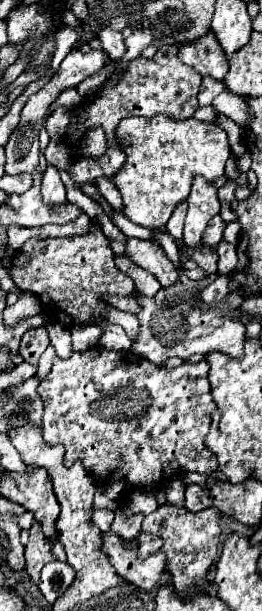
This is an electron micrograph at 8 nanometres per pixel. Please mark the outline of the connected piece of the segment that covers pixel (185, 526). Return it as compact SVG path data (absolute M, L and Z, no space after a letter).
M162 505L154 513L144 517L142 531L164 539L162 551L166 551L166 567L178 595L186 595L200 579L204 579L210 565L218 557L218 543L222 533L220 519L222 513L214 507L204 509L200 513L192 513L178 505Z

